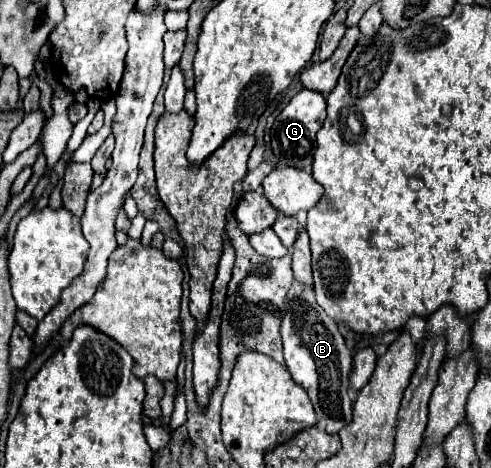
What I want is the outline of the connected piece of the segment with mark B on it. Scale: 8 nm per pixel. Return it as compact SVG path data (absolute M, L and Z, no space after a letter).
M296 280L286 296L286 314L280 326L280 334L284 342L286 368L292 374L292 380L308 392L318 416L318 424L328 434L338 434L340 428L352 420L352 400L348 398L352 354L346 348L336 322L328 318L328 314L324 314L324 310L318 306L314 292L308 286L300 286Z

